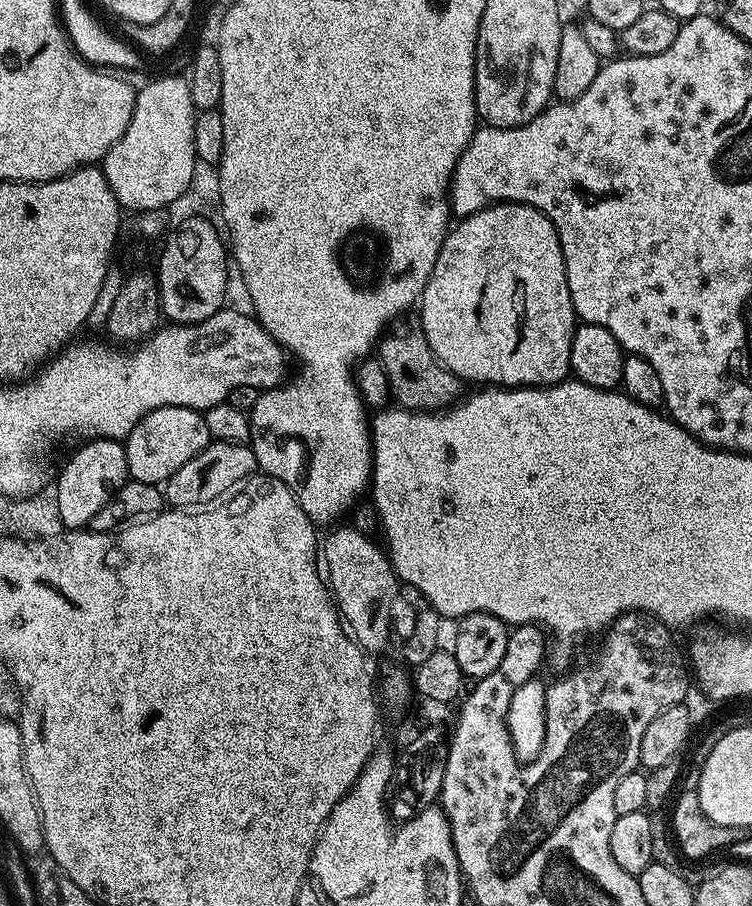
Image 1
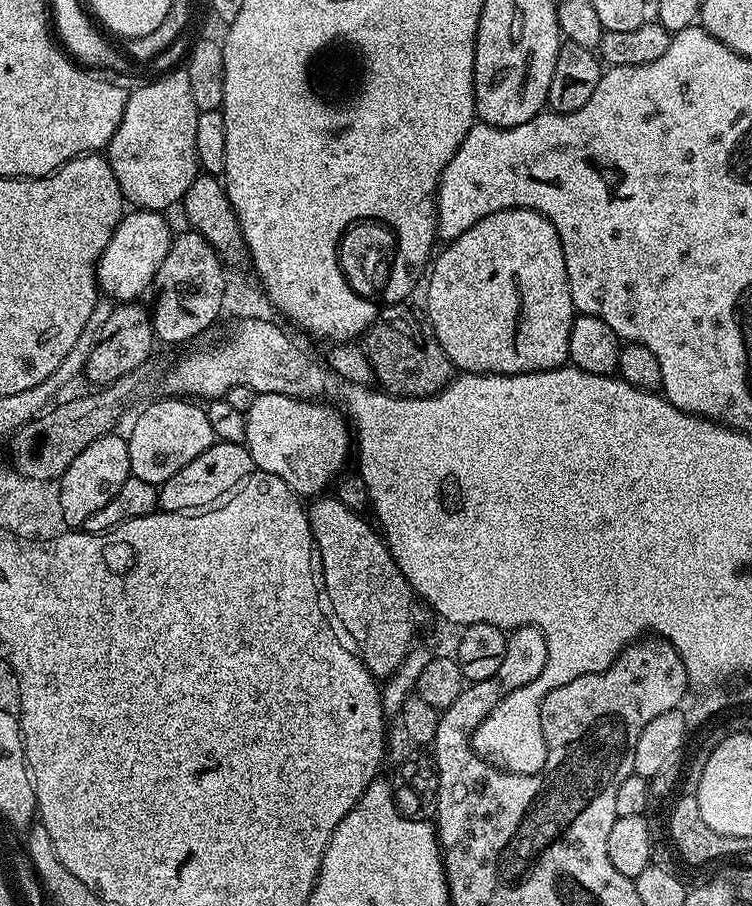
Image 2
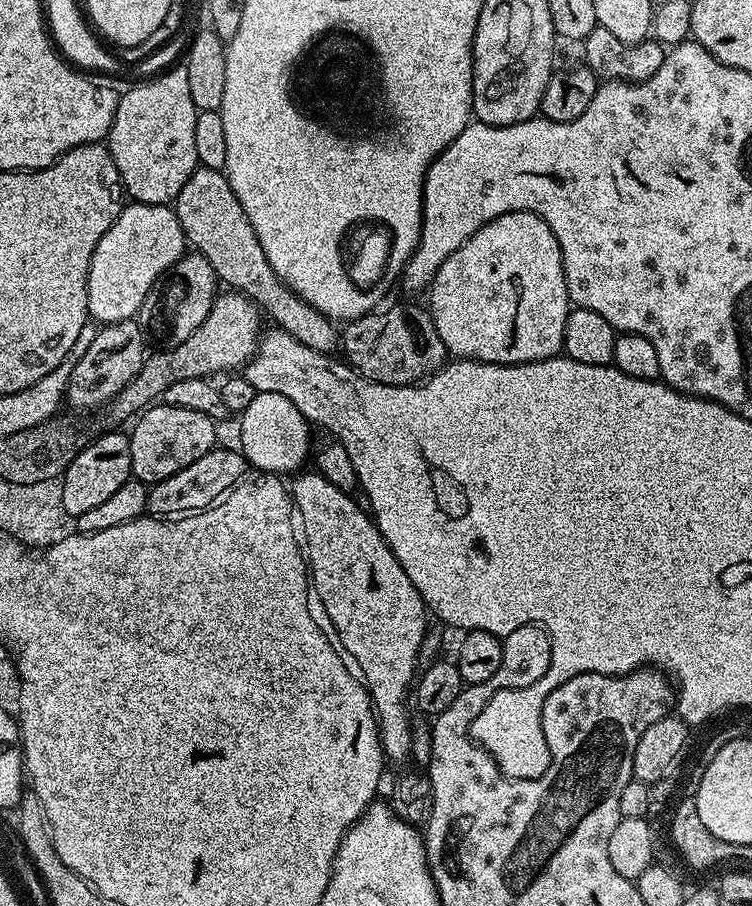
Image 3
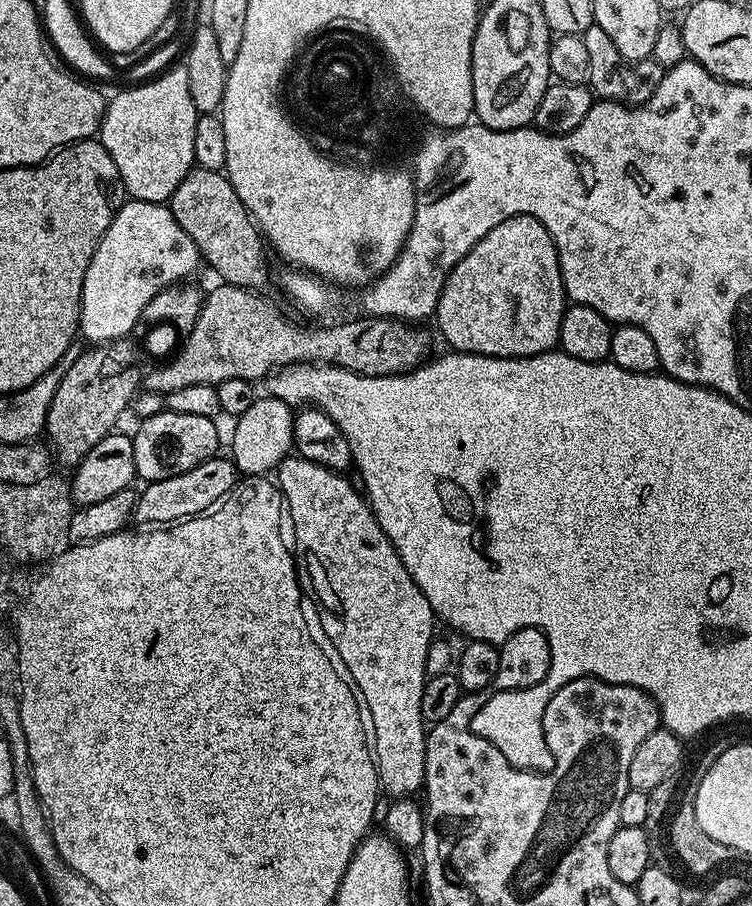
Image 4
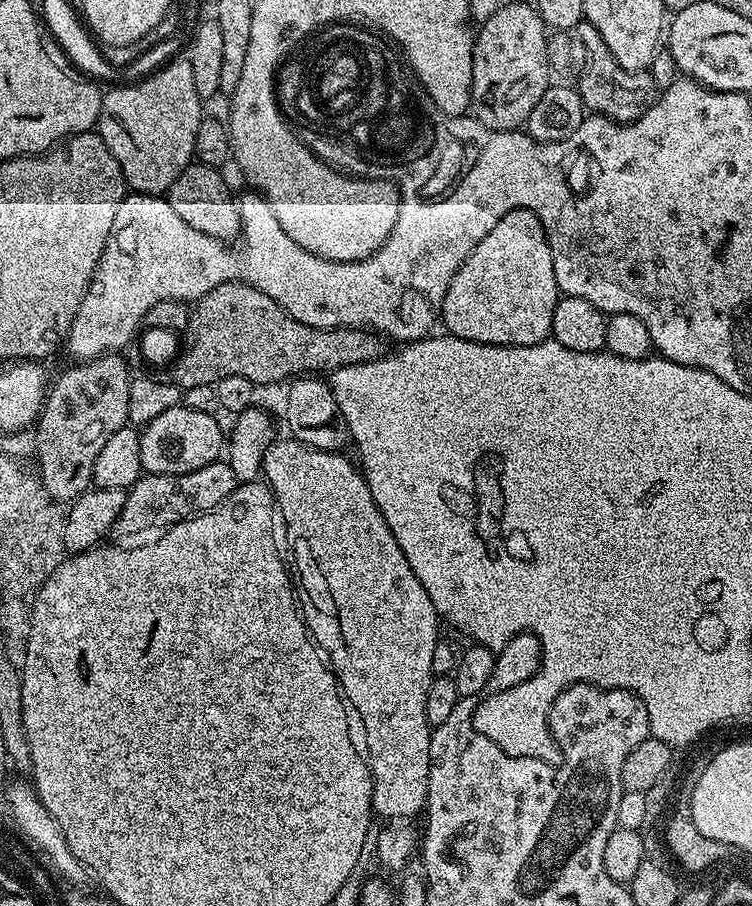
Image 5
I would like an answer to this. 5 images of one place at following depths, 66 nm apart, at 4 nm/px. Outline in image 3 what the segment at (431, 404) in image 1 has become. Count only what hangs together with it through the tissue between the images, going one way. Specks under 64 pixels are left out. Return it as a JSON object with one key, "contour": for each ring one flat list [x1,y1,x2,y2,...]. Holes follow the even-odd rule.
{"contour":[[396,304,387,308,367,312,345,327,349,328,344,336,342,332,342,352,344,348,347,363,364,379,376,384,406,386,427,380,444,367,450,356,442,338,438,338,431,315,416,304]]}

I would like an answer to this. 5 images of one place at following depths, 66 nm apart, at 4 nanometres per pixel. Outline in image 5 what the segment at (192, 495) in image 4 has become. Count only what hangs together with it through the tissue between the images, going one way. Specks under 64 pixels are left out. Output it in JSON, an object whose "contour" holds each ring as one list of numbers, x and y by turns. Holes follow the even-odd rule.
{"contour":[[227,462,202,466,181,476,141,475,128,489,126,506,122,506,122,514,118,514,115,531,128,536,131,532,142,531,143,528,164,530,202,512,212,512,235,490,237,483,234,470]]}

